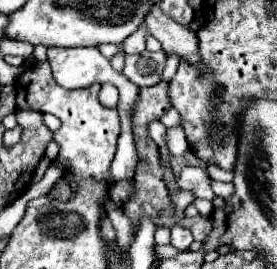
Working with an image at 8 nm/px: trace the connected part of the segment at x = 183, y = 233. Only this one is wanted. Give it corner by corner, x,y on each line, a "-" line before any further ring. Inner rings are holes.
172,228
170,230
170,246
174,246
176,250
188,250
188,246
194,242
194,238
192,238
192,234
184,228

